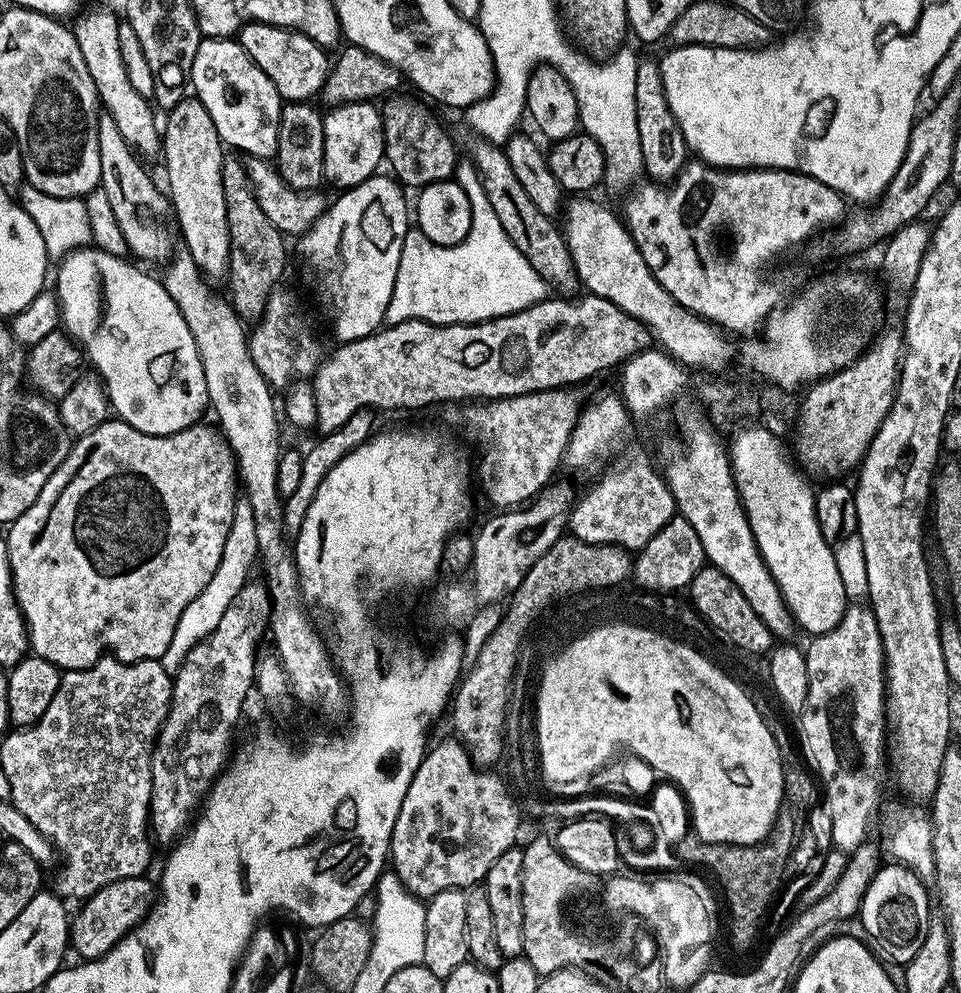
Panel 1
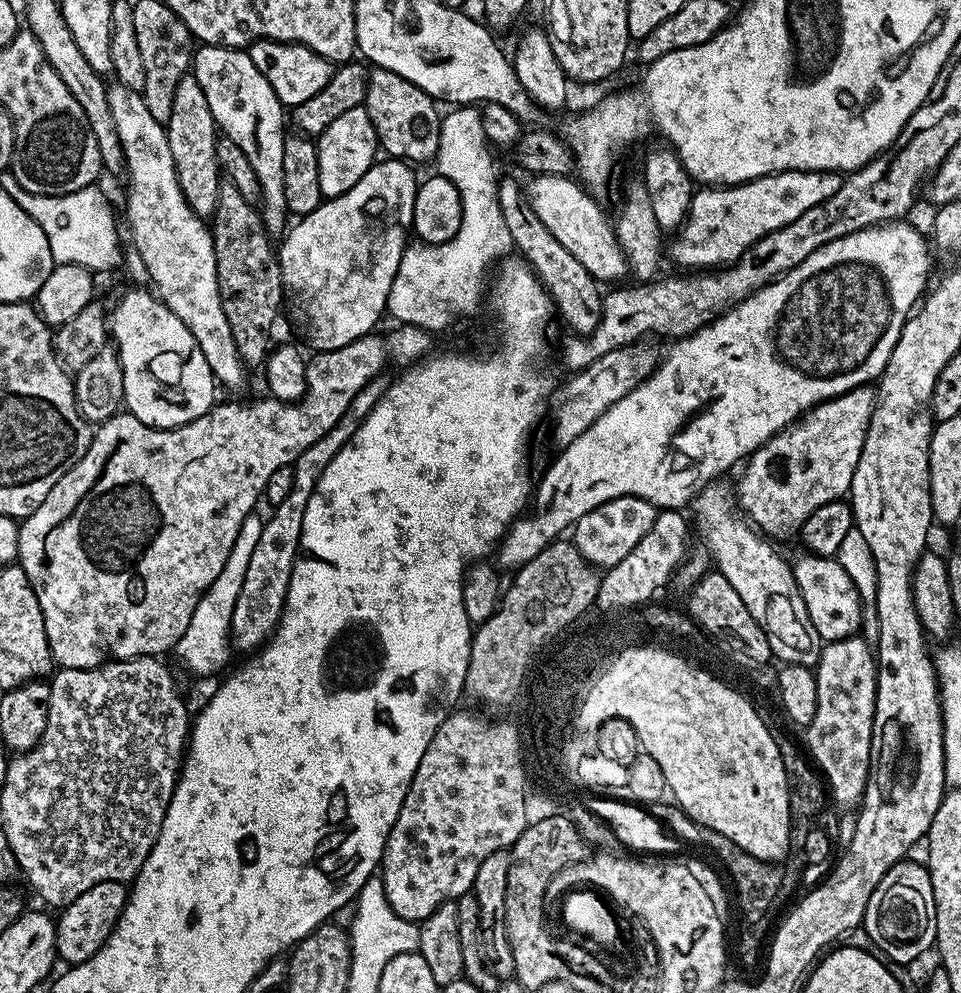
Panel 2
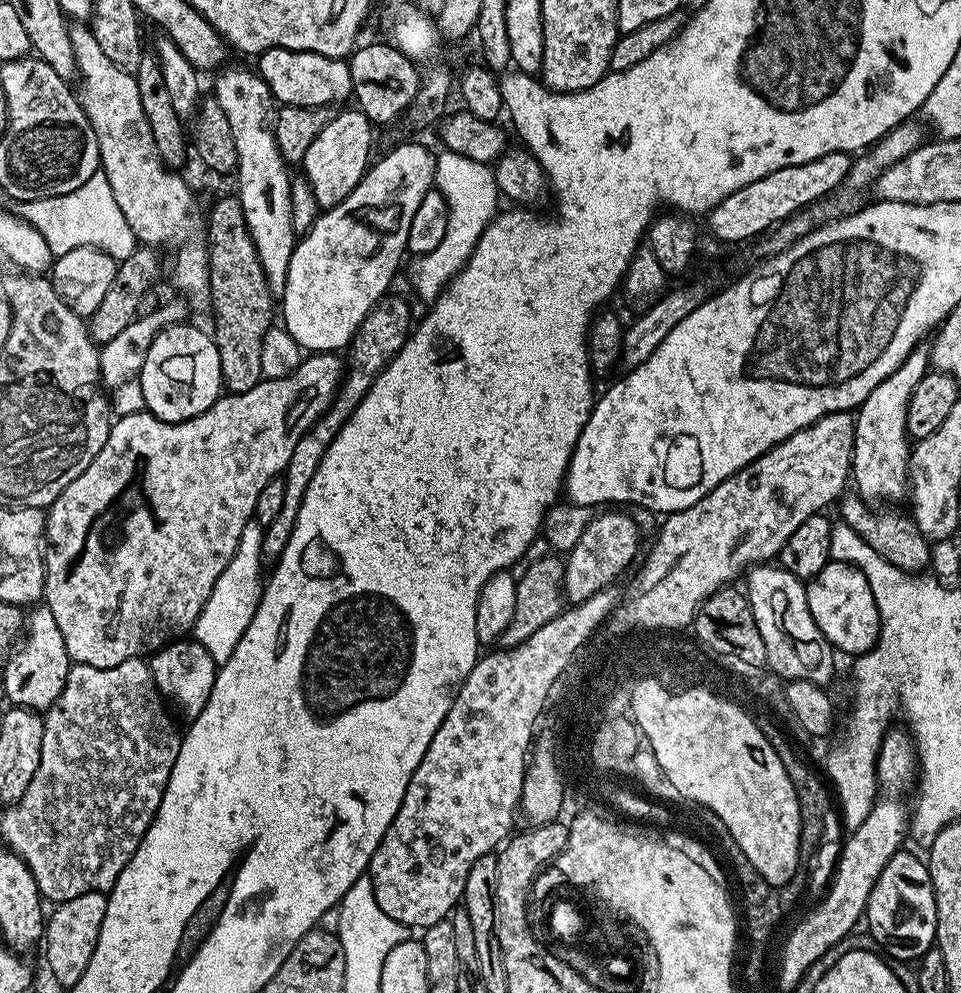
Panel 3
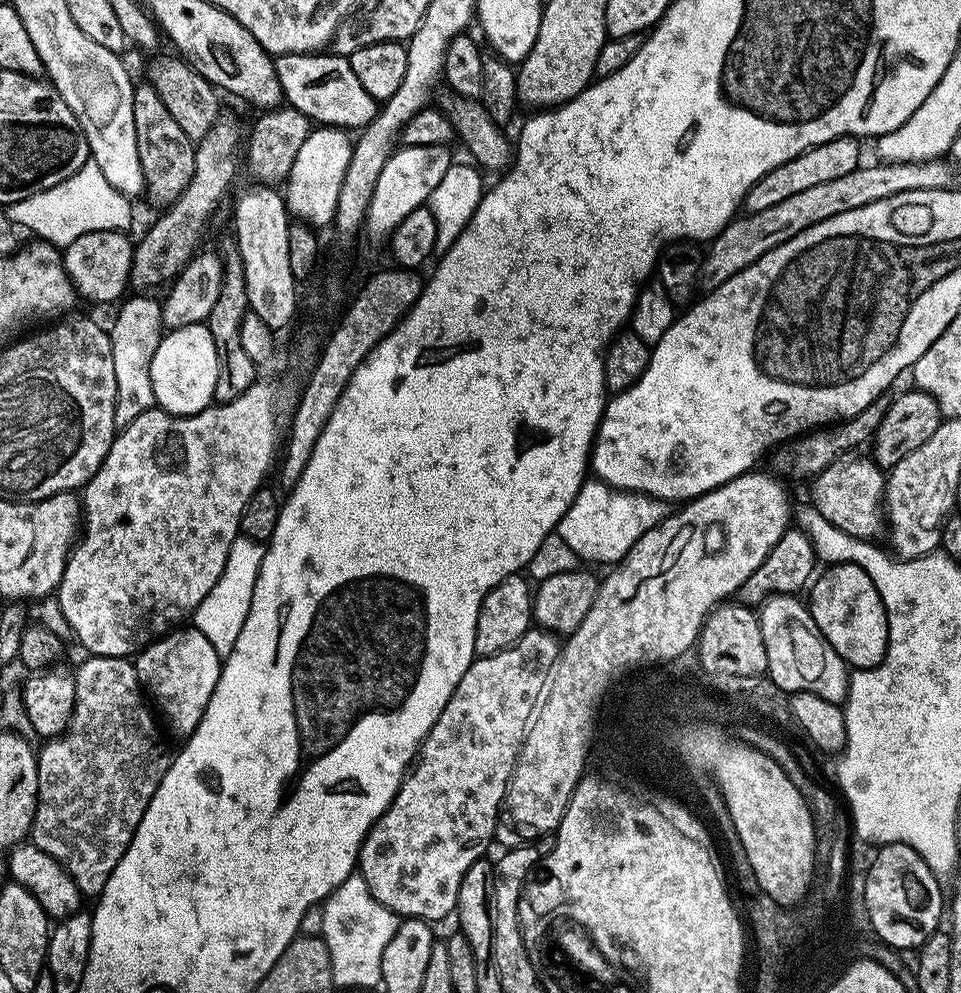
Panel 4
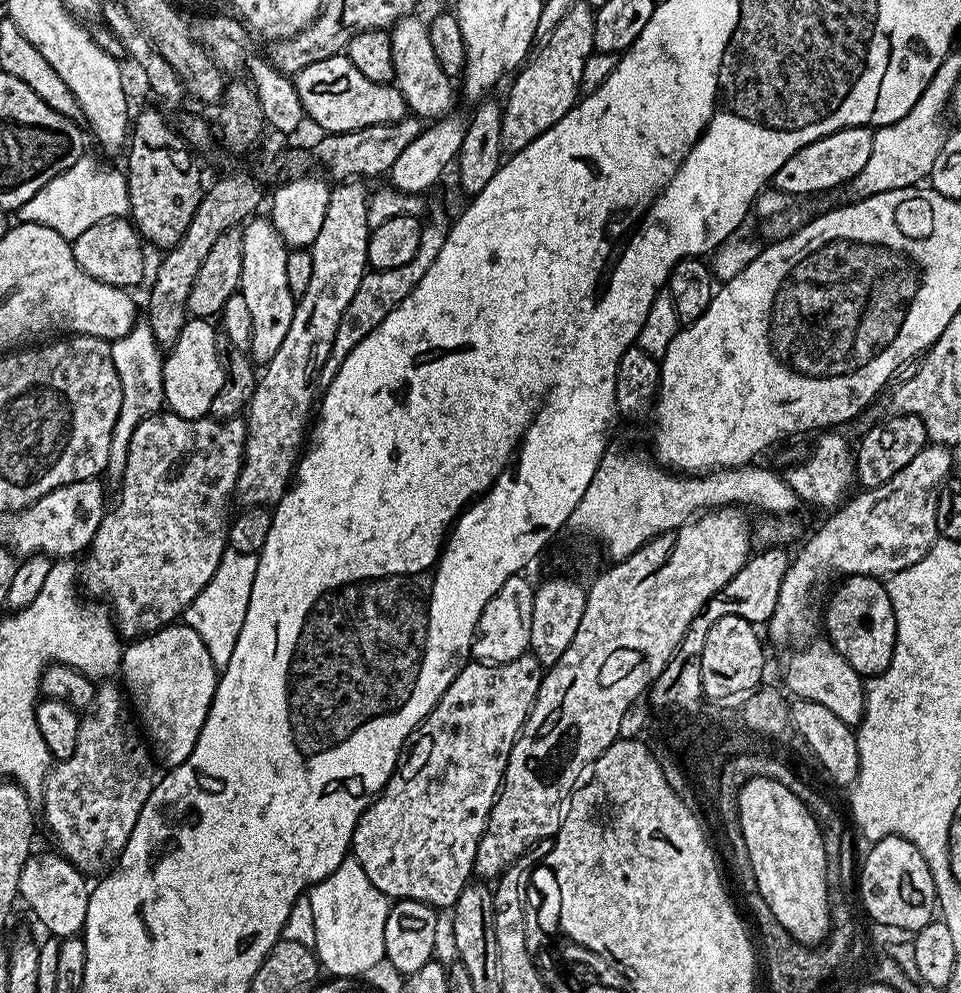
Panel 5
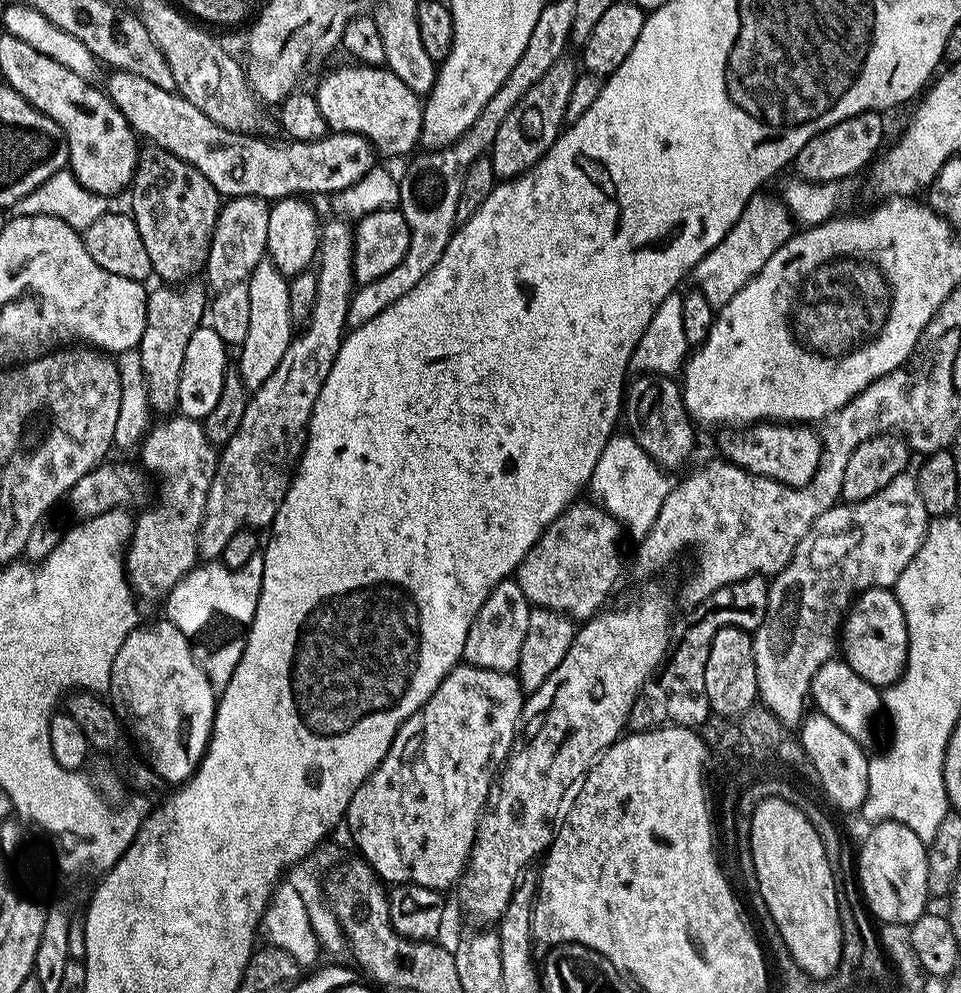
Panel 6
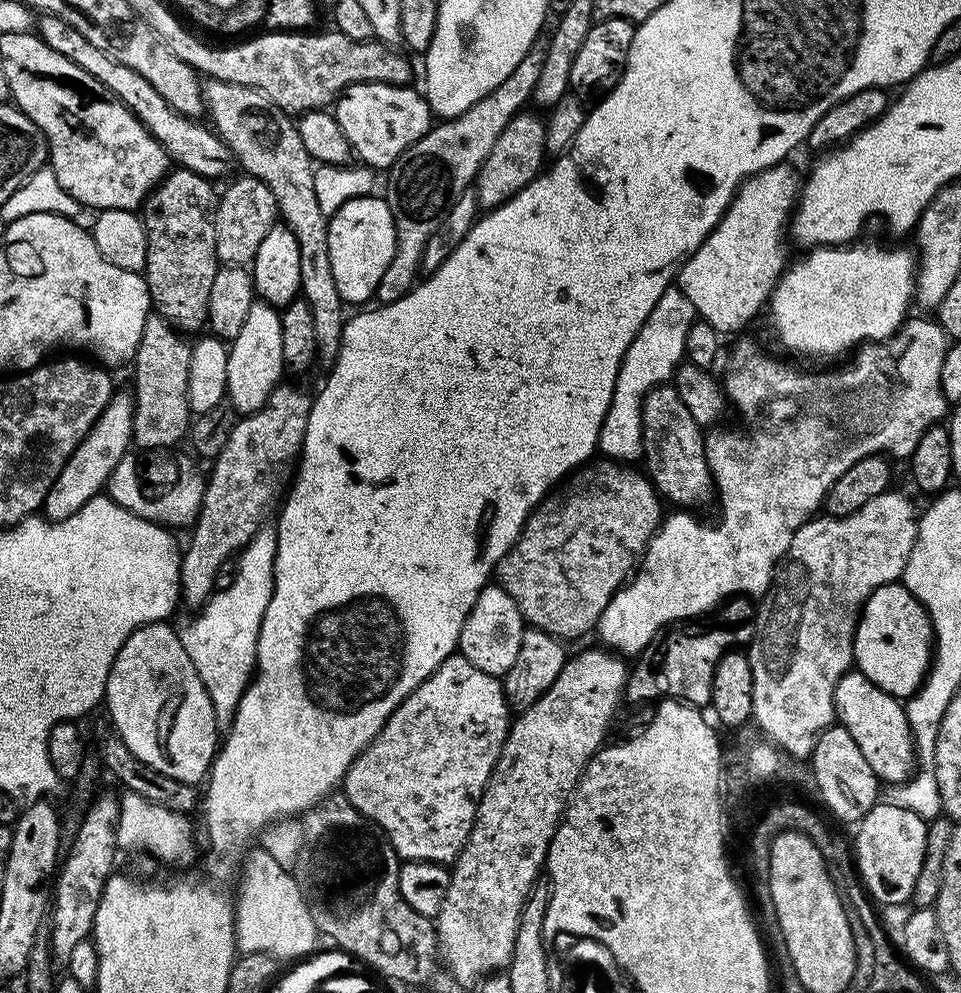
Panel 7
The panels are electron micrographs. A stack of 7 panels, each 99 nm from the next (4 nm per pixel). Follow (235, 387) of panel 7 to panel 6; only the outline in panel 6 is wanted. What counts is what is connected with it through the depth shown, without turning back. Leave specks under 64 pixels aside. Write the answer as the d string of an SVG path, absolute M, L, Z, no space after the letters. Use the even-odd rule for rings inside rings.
M265 258L258 266L254 266L246 283L250 296L250 324L245 340L238 347L238 371L241 382L254 390L262 386L262 382L274 374L278 362L282 362L282 354L286 354L286 346L290 346L294 335L294 325L290 316L289 277L282 275L271 260Z

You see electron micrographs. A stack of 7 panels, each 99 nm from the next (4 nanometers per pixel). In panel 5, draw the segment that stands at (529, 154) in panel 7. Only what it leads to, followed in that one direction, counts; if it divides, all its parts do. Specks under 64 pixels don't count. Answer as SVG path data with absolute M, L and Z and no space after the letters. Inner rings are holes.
M577 2L575 6L554 26L554 30L543 37L544 45L529 55L526 63L511 77L508 101L503 101L502 146L511 154L530 146L538 134L553 128L569 110L578 103L581 95L582 69L586 58L593 54L594 22L596 17L587 3Z

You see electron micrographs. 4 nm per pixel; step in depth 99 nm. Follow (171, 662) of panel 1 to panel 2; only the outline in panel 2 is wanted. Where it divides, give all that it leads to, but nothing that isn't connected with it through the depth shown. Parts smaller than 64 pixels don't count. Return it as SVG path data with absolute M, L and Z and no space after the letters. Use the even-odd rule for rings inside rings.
M253 514L246 518L246 522L242 522L242 530L238 530L234 550L230 550L230 558L226 558L222 574L214 578L212 585L200 597L198 606L194 606L190 626L186 626L186 634L182 634L174 649L192 671L202 676L210 676L220 671L228 660L234 602L238 602L238 590L242 590L242 578L246 578L246 565L250 563L250 554L254 554L254 546L258 543L258 538L262 538L264 520L258 517L259 515Z

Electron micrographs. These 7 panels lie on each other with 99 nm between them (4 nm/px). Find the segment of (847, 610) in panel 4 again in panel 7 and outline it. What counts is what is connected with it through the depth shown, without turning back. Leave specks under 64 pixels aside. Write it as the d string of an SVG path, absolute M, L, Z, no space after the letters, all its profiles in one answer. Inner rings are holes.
M883 584L859 613L852 647L855 667L874 686L897 698L911 698L928 675L934 655L932 620L918 598L903 584Z

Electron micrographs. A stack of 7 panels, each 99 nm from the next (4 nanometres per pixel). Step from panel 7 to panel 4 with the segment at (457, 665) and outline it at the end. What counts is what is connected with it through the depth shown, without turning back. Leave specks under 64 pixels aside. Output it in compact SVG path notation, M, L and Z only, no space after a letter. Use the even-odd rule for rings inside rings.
M533 626L526 634L522 634L518 642L514 642L514 646L489 656L476 656L466 670L466 674L462 674L462 682L458 682L454 694L450 694L450 702L446 702L442 714L438 714L438 722L434 722L434 726L428 731L428 737L420 745L420 751L400 784L395 798L392 799L392 805L376 819L360 847L358 875L364 879L366 886L370 886L370 894L374 894L374 898L378 898L378 902L382 902L382 906L396 913L397 917L437 922L436 920L442 919L443 916L451 917L455 913L458 886L462 886L462 878L466 870L470 870L470 866L474 866L474 862L478 862L485 855L484 844L493 843L504 795L508 792L509 782L512 781L512 771L516 765L516 759L520 756L520 747L524 744L524 733L528 731L529 723L551 681L556 659L560 657L561 647L561 641L553 633L545 632L539 626Z

